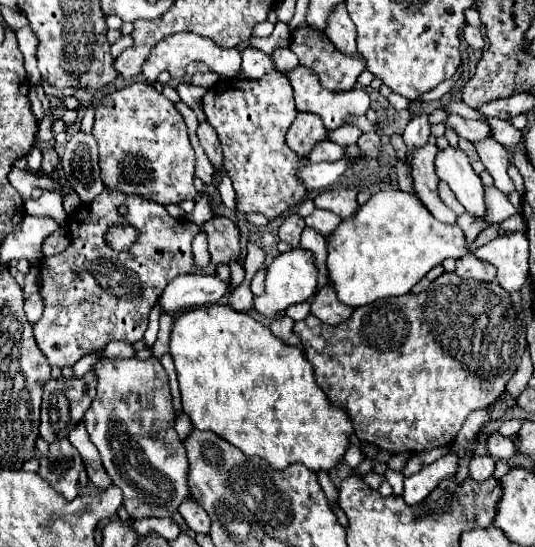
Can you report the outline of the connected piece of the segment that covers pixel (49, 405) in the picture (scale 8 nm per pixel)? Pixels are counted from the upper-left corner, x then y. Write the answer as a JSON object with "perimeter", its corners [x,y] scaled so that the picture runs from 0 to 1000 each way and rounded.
{"perimeter":[[[164,678],[157,689],[135,693],[93,693],[82,704],[82,729],[79,729],[79,773],[75,773],[75,799],[93,814],[105,803],[123,803],[127,788],[135,788],[164,751],[168,737],[179,726],[179,682]]]}

